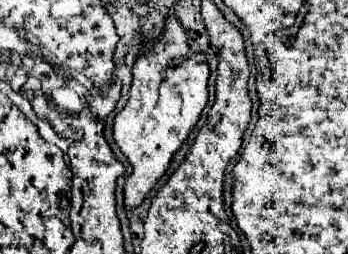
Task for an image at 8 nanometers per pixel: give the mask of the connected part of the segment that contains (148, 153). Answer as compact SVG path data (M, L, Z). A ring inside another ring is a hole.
M168 16L166 20L166 34L170 36L170 52L166 50L168 44L162 48L156 48L144 56L140 56L132 68L132 84L129 90L128 102L122 112L114 118L114 140L132 164L132 174L126 178L124 186L124 206L136 208L146 194L152 190L152 186L162 178L162 174L168 170L172 156L180 150L192 128L196 126L202 108L208 102L208 76L210 68L202 60L202 56L192 56L182 62L176 68L168 68L164 72L164 80L160 82L160 68L166 68L168 64L174 64L176 58L186 58L190 54L184 28L180 28L180 22L176 16ZM156 84L158 88L158 102L156 102Z

